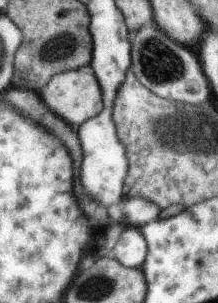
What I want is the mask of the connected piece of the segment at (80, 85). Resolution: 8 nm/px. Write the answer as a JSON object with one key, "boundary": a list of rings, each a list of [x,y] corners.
{"boundary":[[[74,69],[54,75],[38,95],[42,105],[52,115],[56,115],[60,121],[73,128],[96,117],[103,110],[102,95],[100,95],[97,80],[90,71],[84,71],[84,69]]]}

